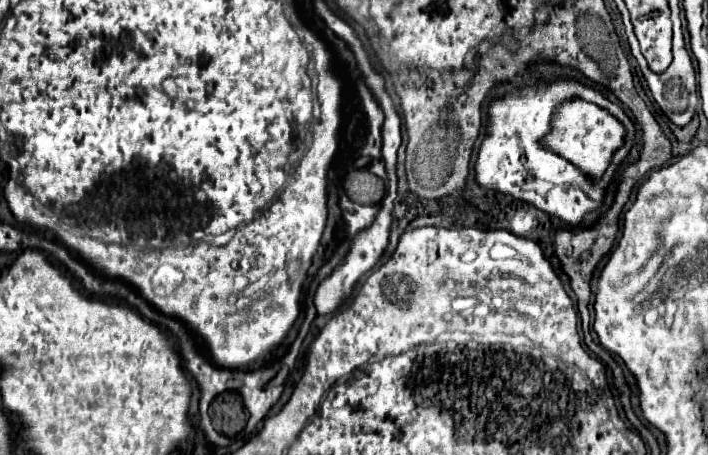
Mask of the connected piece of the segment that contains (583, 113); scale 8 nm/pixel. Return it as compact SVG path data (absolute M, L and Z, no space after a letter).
M567 99L555 107L551 117L551 131L547 133L547 139L543 139L543 147L555 155L563 155L563 159L579 167L579 171L583 171L591 183L597 183L611 165L613 153L623 147L625 137L627 129L607 109L583 99Z

